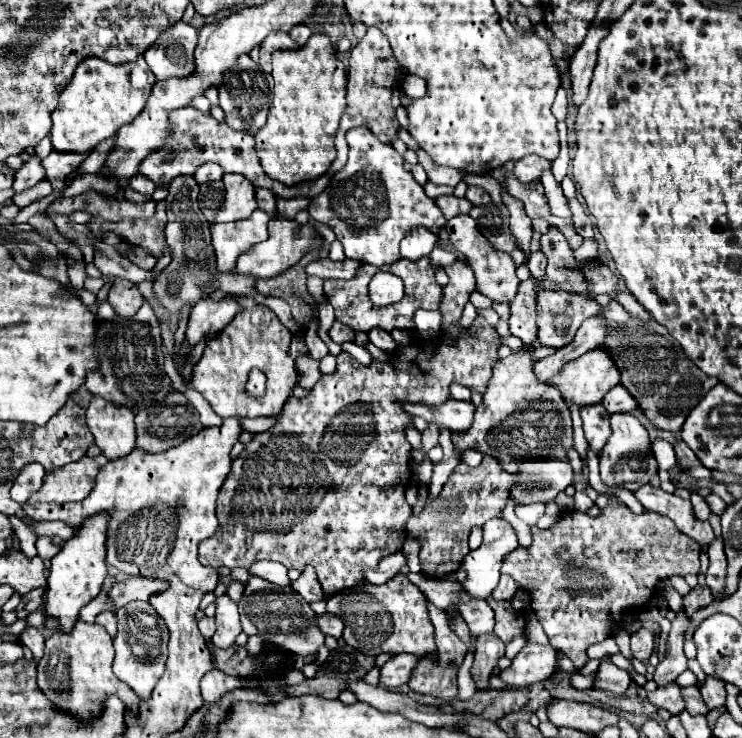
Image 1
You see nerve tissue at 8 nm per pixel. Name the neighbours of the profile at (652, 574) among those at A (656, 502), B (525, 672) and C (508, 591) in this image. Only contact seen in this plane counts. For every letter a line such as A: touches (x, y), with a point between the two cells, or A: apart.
A: touches (676, 527)
B: touches (554, 648)
C: touches (513, 579)

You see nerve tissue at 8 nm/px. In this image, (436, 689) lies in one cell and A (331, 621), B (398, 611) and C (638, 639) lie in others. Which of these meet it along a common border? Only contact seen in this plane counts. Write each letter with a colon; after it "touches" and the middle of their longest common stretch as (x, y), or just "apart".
A: apart
B: touches (434, 635)
C: apart

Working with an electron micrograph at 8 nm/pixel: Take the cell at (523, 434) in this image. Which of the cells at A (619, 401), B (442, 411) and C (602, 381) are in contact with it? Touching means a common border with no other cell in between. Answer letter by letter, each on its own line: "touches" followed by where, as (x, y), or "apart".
A: apart
B: touches (469, 426)
C: touches (559, 394)

